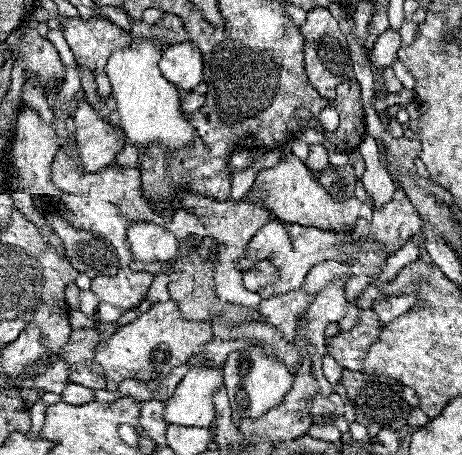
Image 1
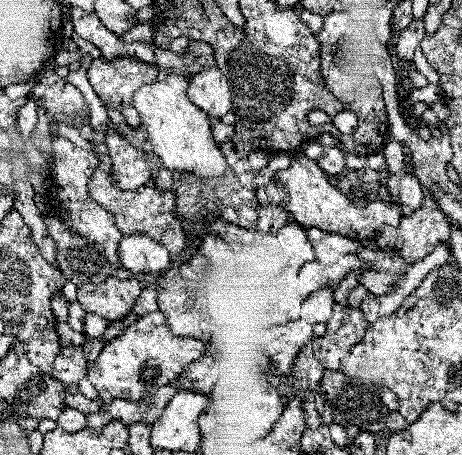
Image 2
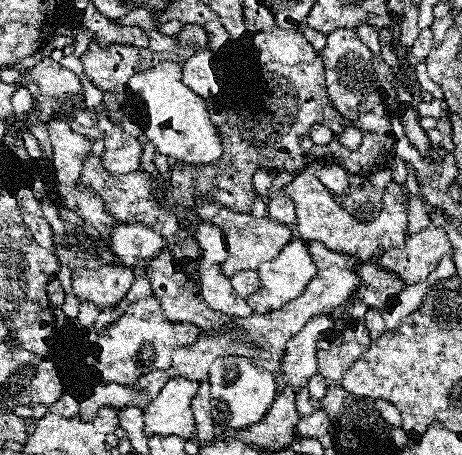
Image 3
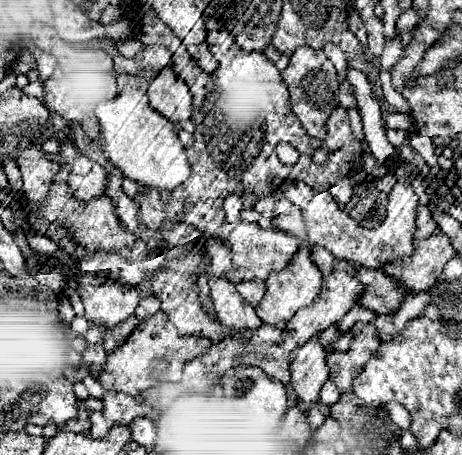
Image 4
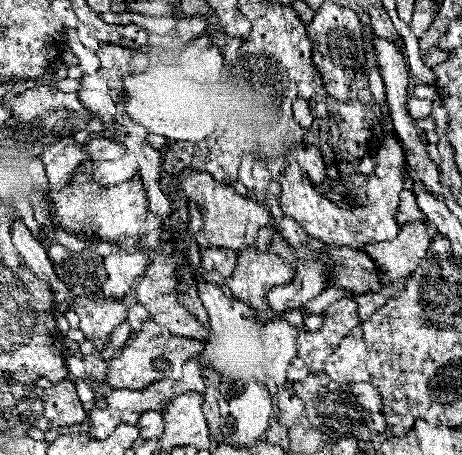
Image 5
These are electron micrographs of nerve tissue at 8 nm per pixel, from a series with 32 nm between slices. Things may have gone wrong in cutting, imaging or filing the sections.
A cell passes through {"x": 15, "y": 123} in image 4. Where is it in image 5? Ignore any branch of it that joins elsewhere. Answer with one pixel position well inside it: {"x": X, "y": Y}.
{"x": 42, "y": 117}

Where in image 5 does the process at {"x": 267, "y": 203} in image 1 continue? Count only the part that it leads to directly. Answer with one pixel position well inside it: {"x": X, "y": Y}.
{"x": 300, "y": 201}

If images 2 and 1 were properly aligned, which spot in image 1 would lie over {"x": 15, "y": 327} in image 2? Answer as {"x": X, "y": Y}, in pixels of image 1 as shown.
{"x": 28, "y": 316}

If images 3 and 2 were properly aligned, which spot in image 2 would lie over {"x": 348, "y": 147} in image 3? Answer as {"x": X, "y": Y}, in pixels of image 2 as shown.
{"x": 343, "y": 131}

